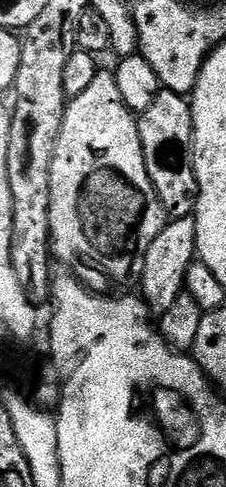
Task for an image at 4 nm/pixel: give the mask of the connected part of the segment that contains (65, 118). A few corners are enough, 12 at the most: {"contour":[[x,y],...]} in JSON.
{"contour":[[100,69],[62,112],[55,260],[95,293],[168,222],[135,112]]}

